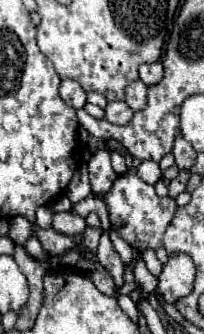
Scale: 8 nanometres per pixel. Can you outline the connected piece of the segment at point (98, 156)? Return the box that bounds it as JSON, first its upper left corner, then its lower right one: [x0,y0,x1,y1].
[88,150,118,194]

